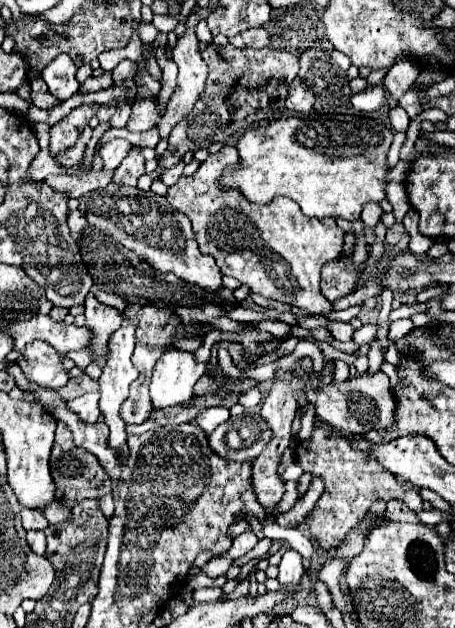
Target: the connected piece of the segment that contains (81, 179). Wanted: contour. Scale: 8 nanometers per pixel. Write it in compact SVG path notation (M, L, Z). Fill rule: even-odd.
M115 170L113 172L89 172L89 174L79 174L79 176L47 176L45 184L51 186L55 192L59 194L67 194L69 198L81 198L83 194L103 188L111 182Z

